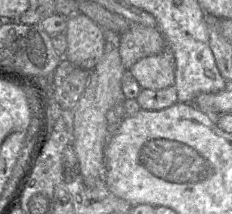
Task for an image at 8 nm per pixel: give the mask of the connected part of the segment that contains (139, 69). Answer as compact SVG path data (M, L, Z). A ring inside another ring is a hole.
M166 48L160 54L147 56L138 60L127 72L137 80L142 89L160 90L175 83L175 63L169 48Z

